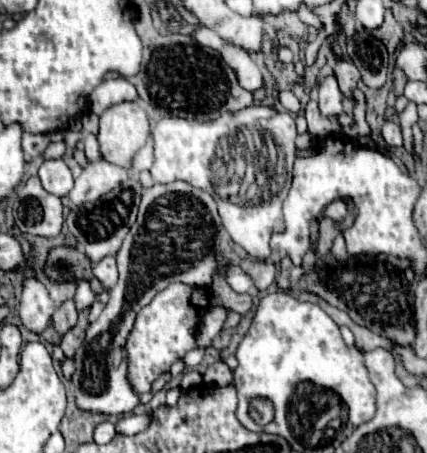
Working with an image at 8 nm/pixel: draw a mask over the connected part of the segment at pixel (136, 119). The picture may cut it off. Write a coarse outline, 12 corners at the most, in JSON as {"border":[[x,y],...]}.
{"border":[[140,101],[108,107],[100,115],[100,155],[130,167],[148,139]]}

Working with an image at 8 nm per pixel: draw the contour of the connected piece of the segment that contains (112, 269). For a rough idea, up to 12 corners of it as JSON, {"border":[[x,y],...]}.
{"border":[[104,257],[92,265],[96,279],[104,289],[112,289],[118,281],[116,259]]}

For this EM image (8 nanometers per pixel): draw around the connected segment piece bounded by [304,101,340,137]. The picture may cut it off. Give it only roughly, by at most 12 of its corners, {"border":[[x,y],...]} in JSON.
{"border":[[316,101],[304,107],[308,131],[316,137],[336,137],[340,123],[324,119]]}

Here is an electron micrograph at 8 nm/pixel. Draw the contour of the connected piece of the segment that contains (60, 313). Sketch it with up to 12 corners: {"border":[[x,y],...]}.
{"border":[[74,301],[62,303],[52,317],[56,333],[74,327],[78,311]]}

